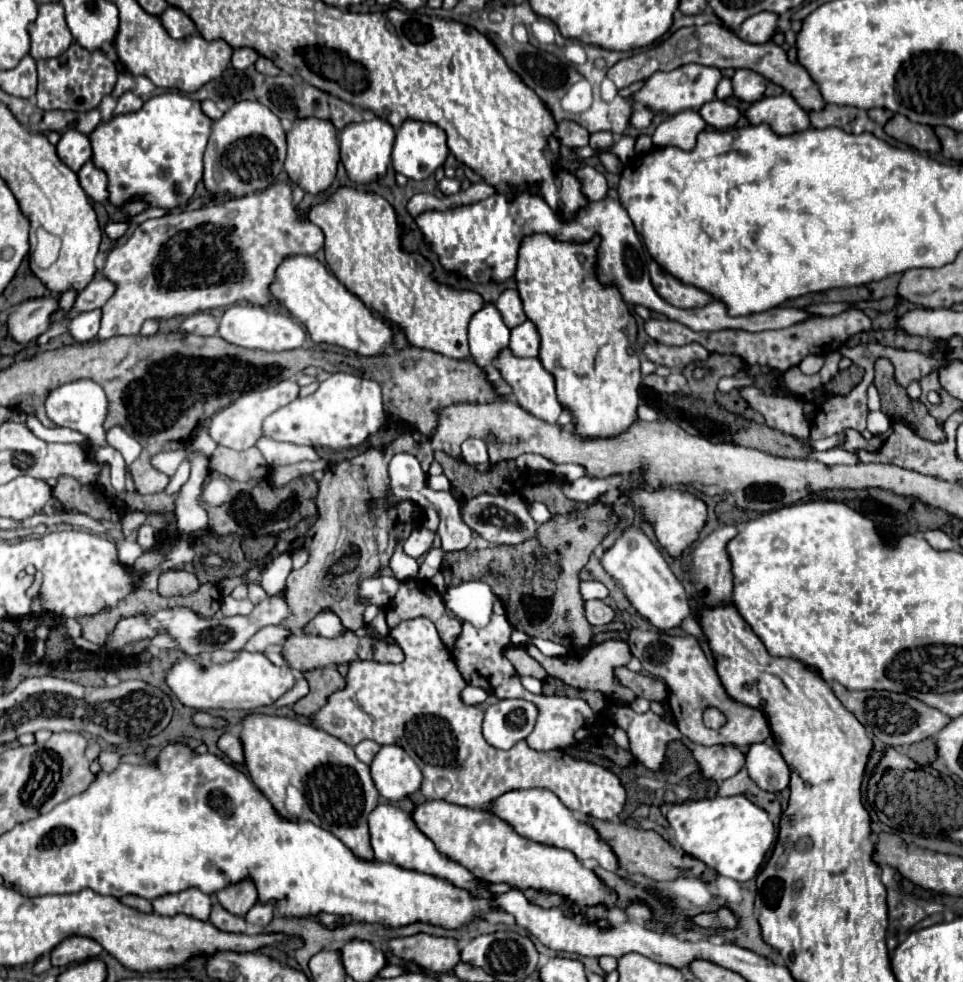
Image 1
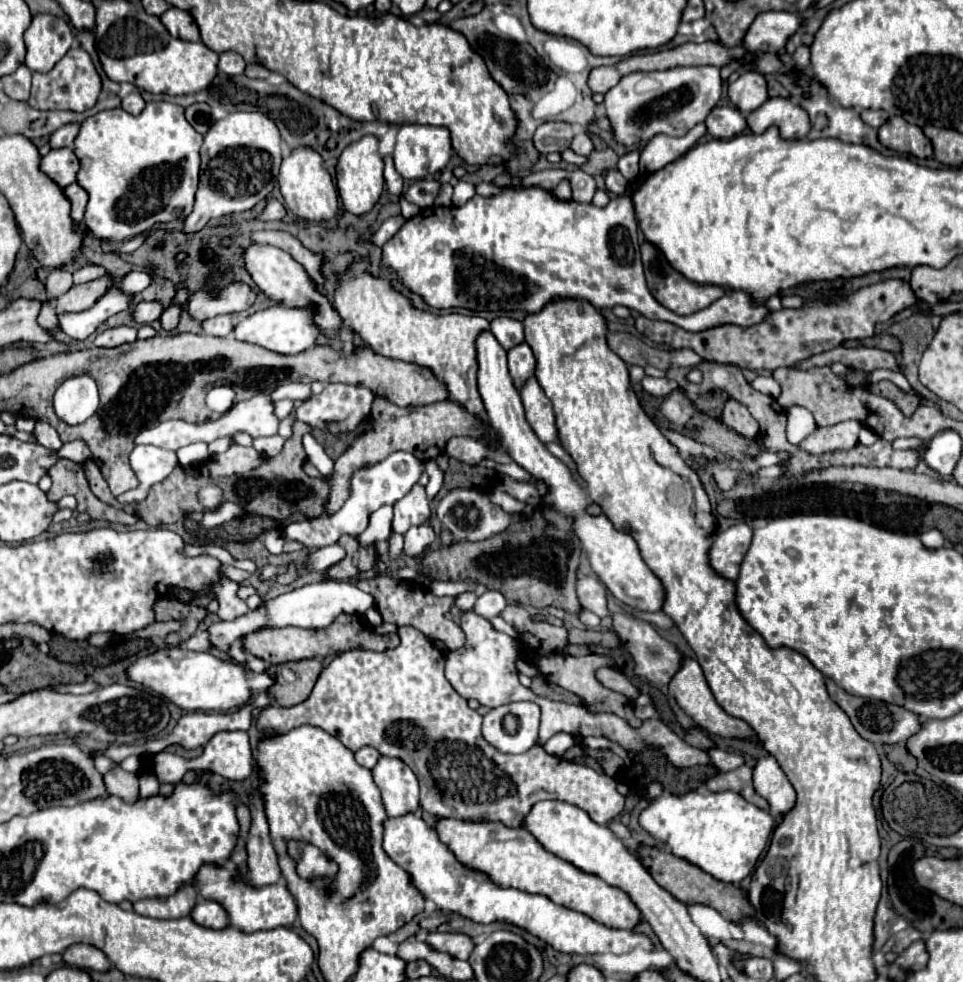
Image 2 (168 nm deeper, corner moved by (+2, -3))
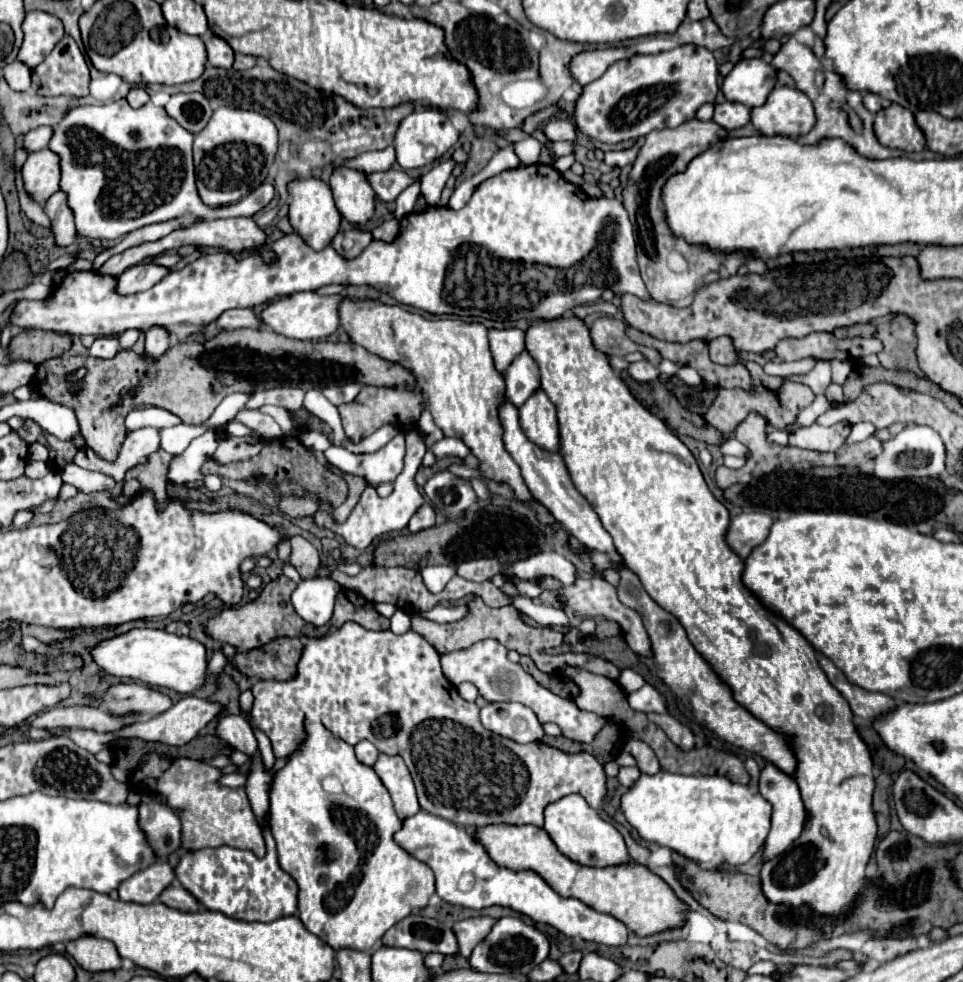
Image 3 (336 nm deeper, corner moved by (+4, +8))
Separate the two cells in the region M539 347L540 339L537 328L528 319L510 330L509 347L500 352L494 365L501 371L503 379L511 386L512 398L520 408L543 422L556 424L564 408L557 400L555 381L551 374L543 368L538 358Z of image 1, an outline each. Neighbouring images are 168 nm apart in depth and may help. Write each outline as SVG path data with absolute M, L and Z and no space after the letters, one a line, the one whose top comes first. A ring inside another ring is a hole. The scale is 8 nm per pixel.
M531 320L510 330L509 349L513 355L519 358L538 357L539 347L539 334Z
M511 349L502 350L497 356L494 365L501 371L503 379L511 386L512 398L529 414L547 422L556 424L563 409L557 400L555 381L551 374L543 368L538 357L519 358L511 353Z

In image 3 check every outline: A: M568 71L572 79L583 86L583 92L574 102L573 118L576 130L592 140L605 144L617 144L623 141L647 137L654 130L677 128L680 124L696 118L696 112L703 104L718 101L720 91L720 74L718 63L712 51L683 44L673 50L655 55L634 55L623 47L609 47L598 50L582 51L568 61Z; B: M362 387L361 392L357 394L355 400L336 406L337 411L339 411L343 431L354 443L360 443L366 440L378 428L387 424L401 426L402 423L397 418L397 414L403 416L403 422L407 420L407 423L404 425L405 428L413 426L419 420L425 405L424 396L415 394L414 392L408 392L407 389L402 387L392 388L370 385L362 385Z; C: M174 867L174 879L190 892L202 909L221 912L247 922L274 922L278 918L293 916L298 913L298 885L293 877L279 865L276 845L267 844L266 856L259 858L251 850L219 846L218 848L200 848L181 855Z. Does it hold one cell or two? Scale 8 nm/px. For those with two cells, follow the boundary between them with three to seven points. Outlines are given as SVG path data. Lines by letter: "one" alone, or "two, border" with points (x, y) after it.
A: two, border (633, 55), (618, 59), (600, 76), (583, 86)
B: one
C: one

